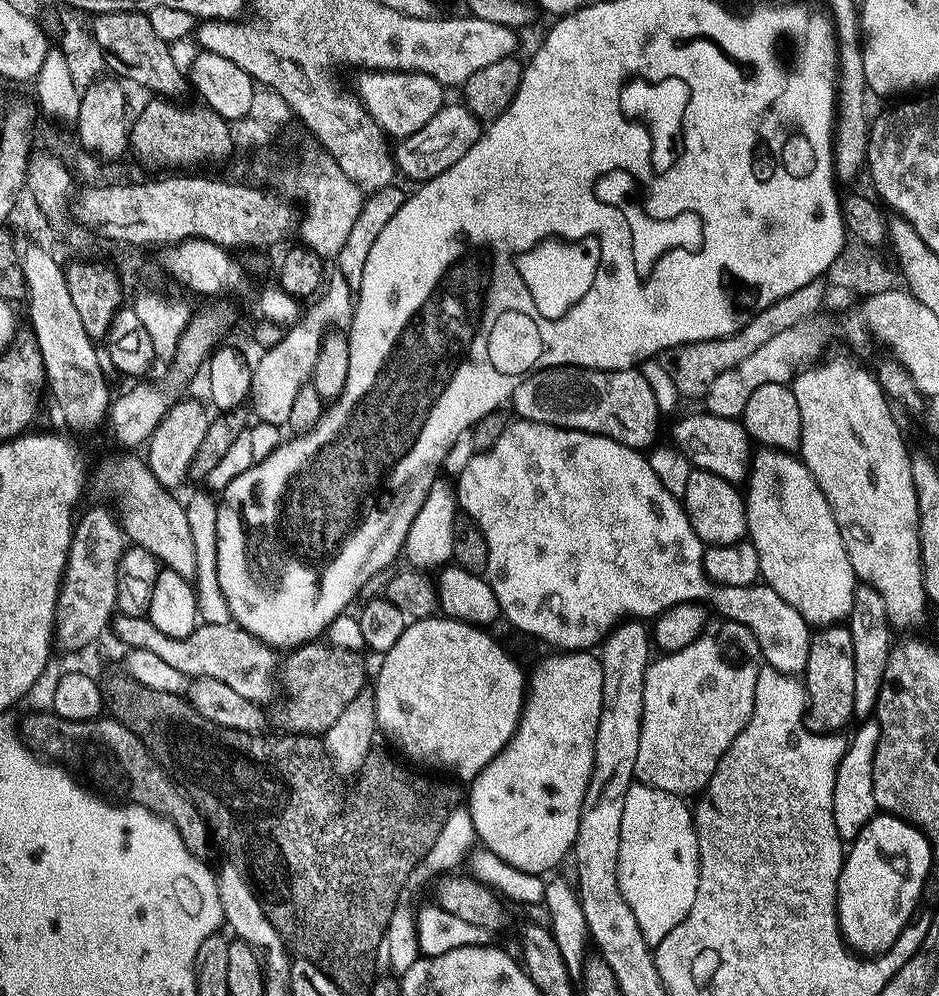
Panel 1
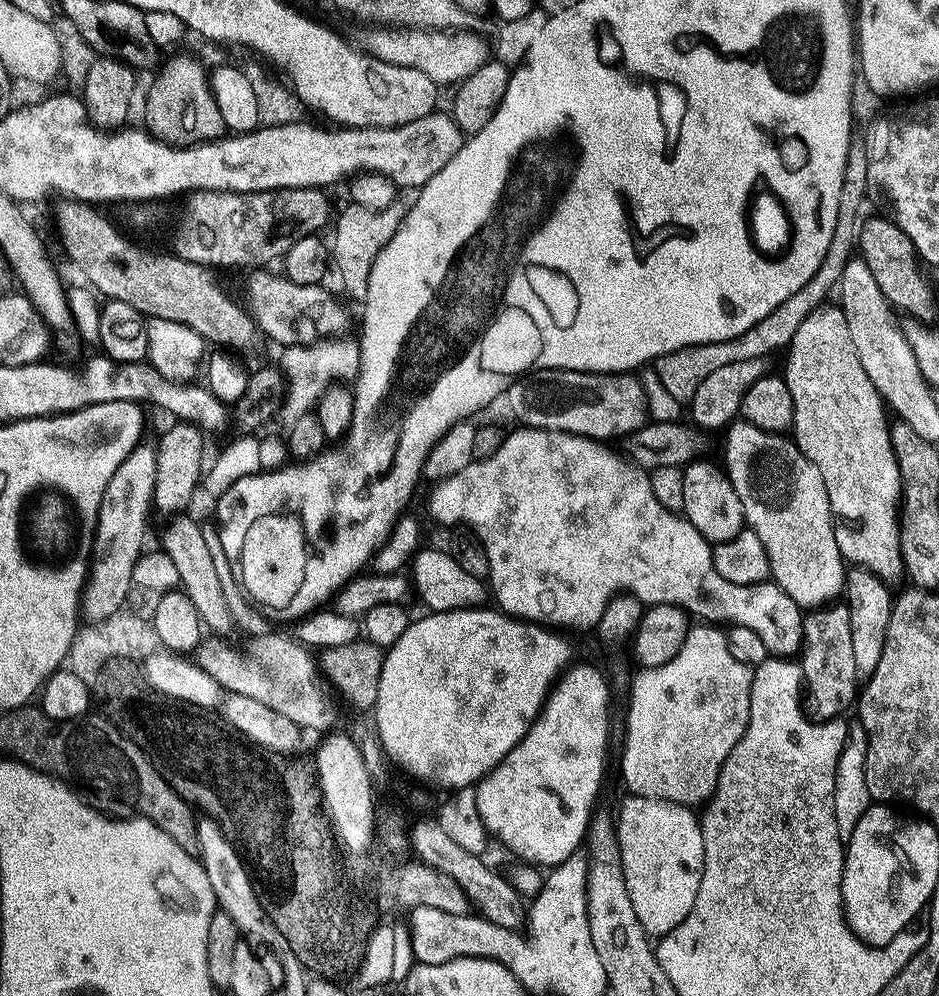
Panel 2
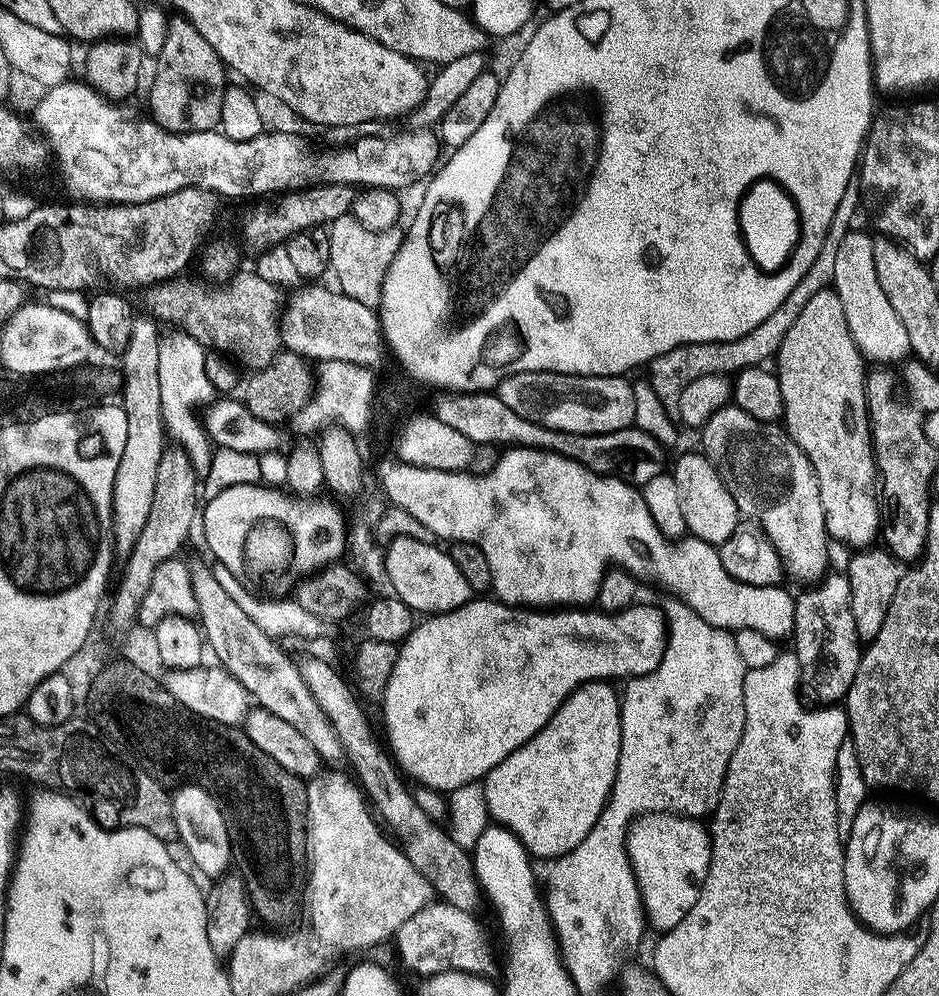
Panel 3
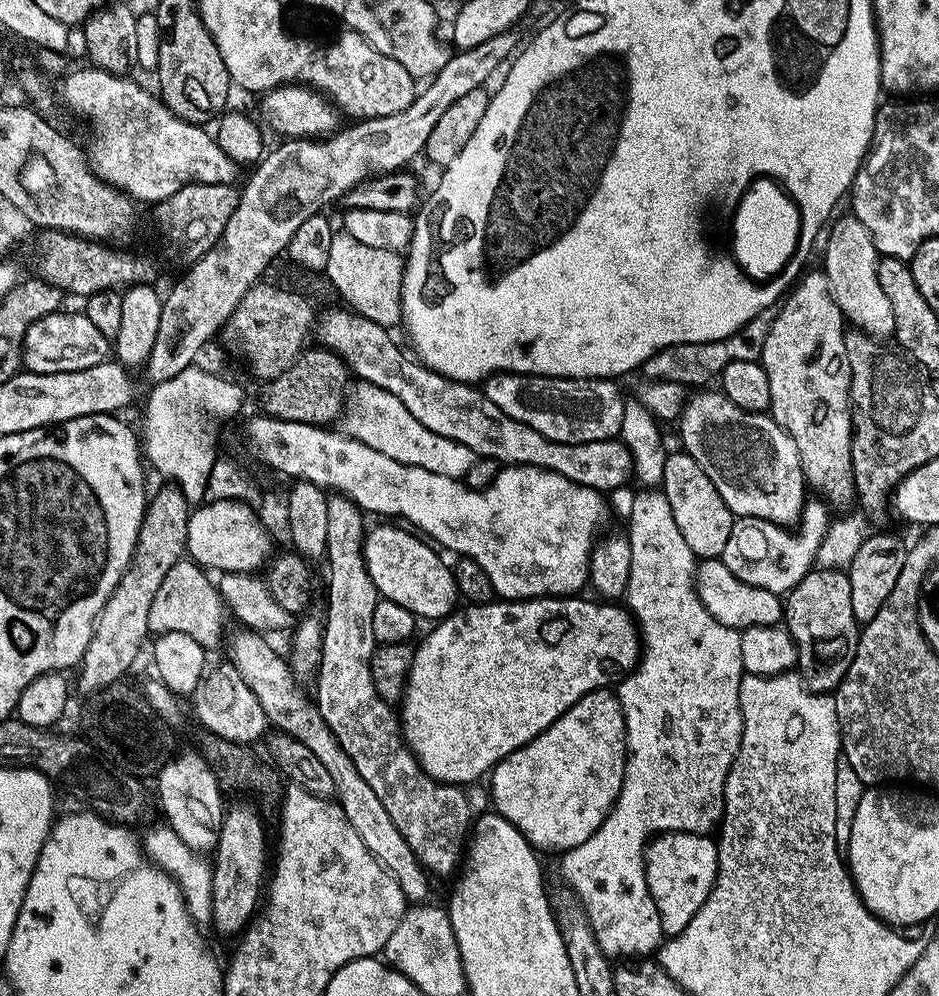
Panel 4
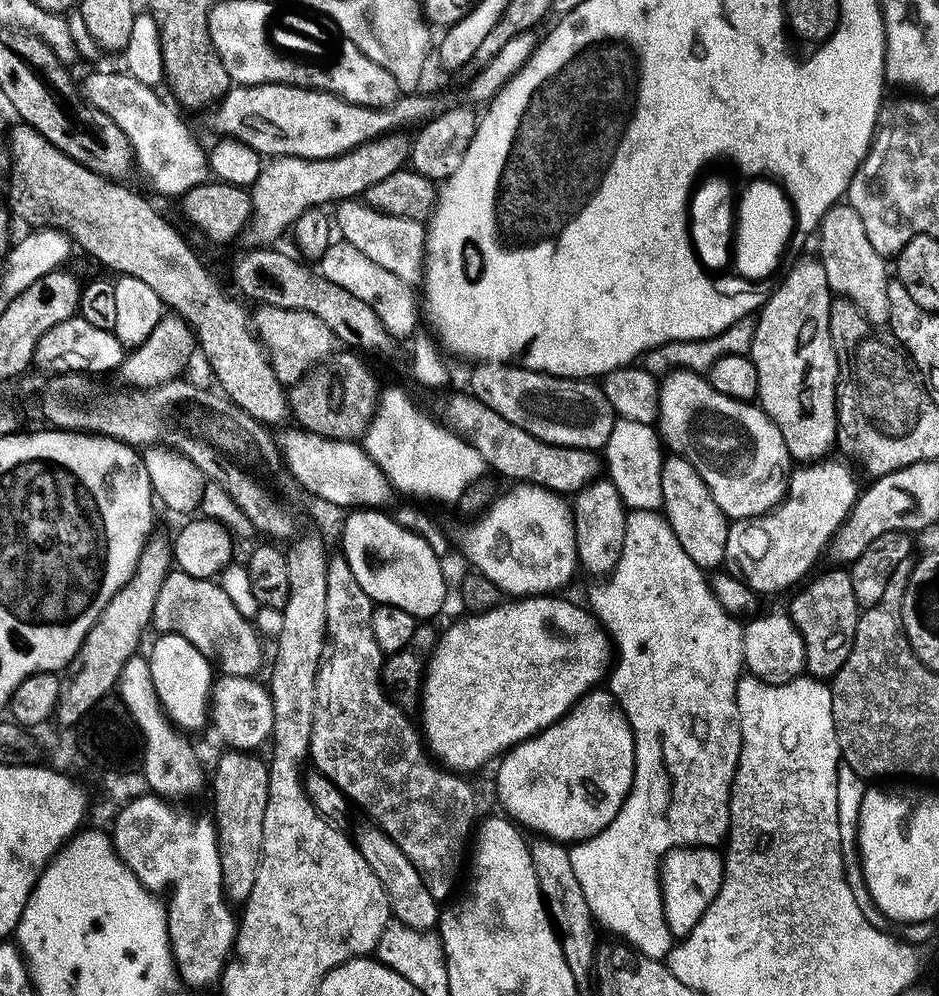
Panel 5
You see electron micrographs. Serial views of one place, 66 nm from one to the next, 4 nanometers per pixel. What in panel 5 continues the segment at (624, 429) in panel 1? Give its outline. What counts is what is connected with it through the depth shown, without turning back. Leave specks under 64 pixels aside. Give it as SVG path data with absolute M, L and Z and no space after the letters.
M477 363L472 369L471 395L478 402L490 406L494 414L502 414L506 422L522 426L526 434L534 434L547 444L603 453L610 442L618 415L612 408L603 387L588 380L564 380L547 376L545 372L531 372L513 364Z

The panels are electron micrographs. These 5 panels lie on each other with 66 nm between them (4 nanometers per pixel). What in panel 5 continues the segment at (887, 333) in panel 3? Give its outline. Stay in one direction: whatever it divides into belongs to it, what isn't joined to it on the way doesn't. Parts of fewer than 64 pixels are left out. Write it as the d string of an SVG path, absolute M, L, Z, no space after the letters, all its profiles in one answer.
M841 202L831 208L826 218L820 223L818 241L820 252L818 259L826 266L826 278L830 278L830 286L837 297L854 302L858 310L868 321L877 326L887 325L890 318L890 303L887 288L890 283L885 257L870 246L870 238L866 238L866 229L862 227L862 218L852 209L851 204Z

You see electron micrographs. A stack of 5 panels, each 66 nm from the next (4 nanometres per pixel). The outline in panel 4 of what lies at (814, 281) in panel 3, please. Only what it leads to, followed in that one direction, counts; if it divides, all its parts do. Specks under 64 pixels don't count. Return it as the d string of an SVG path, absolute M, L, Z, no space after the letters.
M765 314L746 325L741 332L718 342L670 346L644 363L643 379L654 383L680 383L687 390L700 390L715 381L734 362L760 362L764 359L766 340L772 329L773 317Z

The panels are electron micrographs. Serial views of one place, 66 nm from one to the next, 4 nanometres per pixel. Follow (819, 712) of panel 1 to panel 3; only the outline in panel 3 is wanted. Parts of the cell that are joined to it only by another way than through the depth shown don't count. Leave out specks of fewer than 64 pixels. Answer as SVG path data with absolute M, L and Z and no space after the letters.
M825 575L809 592L796 596L796 635L794 654L800 663L802 688L820 706L836 706L847 701L850 686L858 678L862 641L854 626L854 598L850 598L847 575Z

